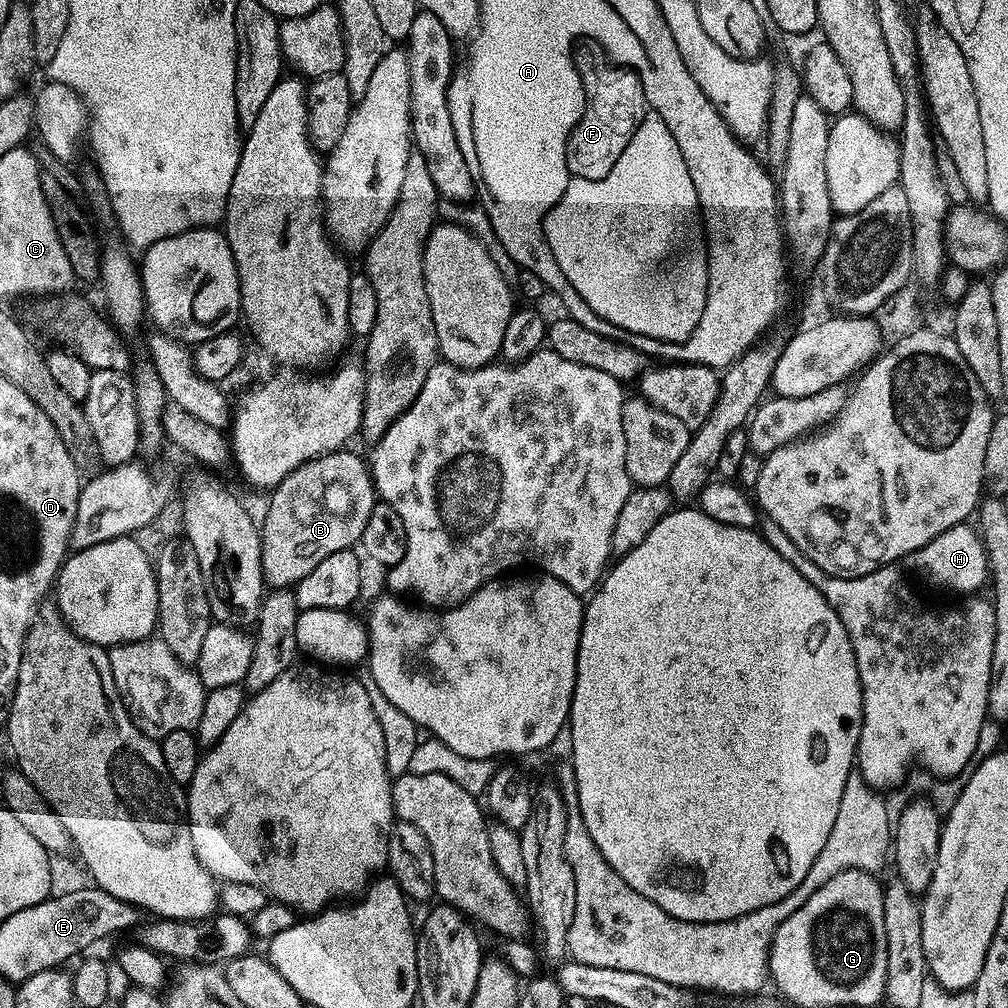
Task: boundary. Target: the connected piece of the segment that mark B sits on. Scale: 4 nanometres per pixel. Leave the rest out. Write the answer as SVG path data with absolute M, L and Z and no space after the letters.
M349 450L327 452L324 456L314 458L298 470L290 473L286 479L271 489L268 509L264 512L264 524L259 525L260 549L262 550L262 570L264 582L272 590L288 590L295 586L322 558L330 558L330 554L338 554L338 550L346 550L361 543L361 536L369 521L378 497L376 486L372 483L369 465L360 456Z

